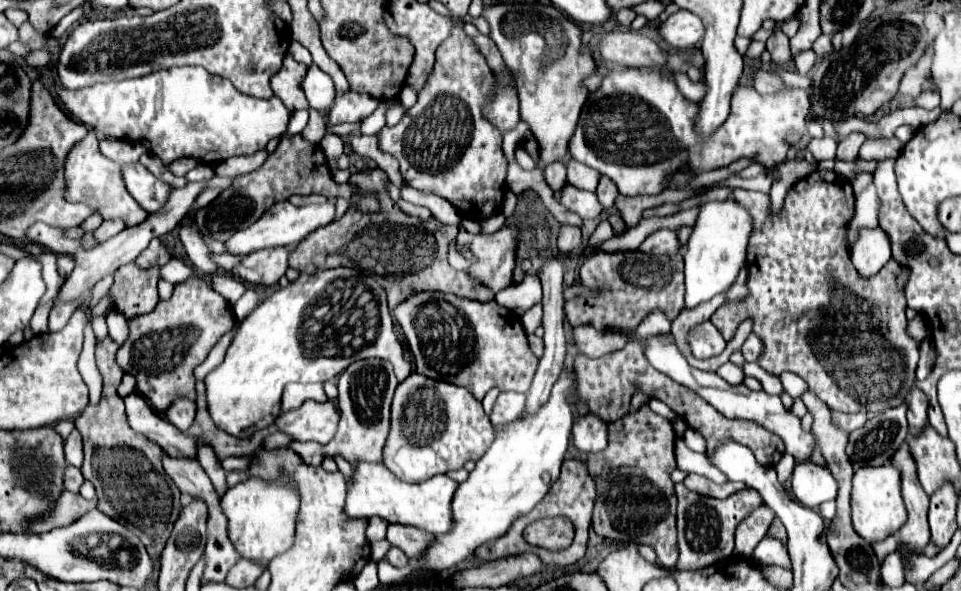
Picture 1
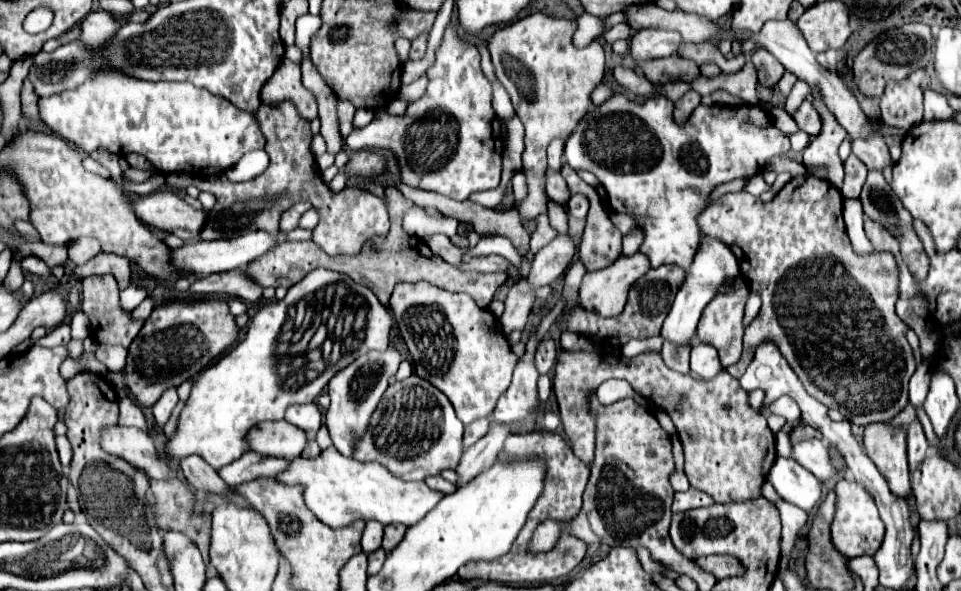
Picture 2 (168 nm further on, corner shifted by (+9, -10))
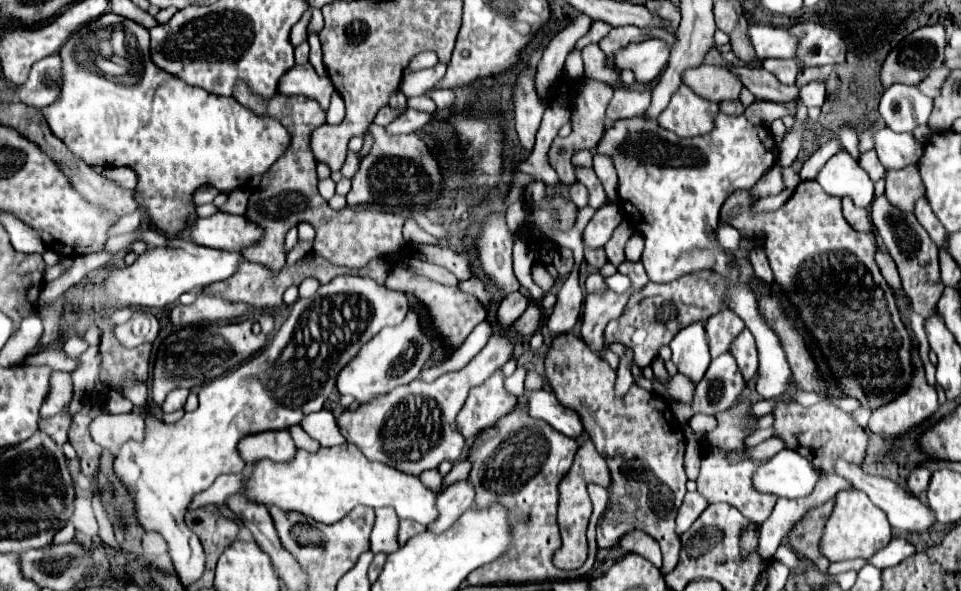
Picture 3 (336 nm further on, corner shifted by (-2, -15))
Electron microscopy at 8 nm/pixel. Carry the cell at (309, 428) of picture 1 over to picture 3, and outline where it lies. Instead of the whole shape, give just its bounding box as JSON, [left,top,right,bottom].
[239,430,297,464]

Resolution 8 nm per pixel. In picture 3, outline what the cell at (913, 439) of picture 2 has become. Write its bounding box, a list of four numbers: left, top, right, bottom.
[907,468,931,494]

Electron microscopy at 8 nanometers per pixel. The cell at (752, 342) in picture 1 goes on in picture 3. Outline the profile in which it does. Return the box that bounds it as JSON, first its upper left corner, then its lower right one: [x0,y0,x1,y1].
[707,310,745,356]

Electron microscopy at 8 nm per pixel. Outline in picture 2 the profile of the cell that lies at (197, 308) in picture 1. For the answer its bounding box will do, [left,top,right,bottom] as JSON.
[108,299,240,407]

